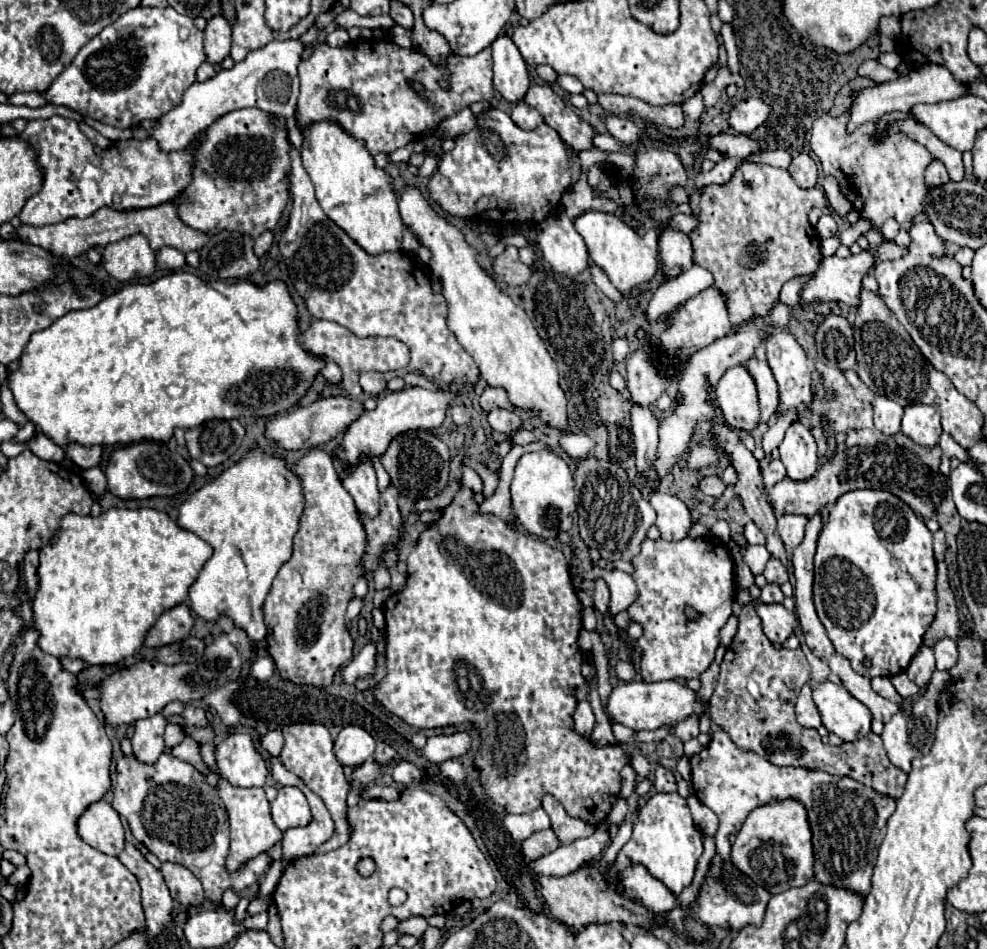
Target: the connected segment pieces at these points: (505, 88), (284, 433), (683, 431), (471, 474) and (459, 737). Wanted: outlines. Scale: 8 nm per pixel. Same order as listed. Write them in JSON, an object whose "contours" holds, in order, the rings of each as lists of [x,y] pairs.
{"contours":[[[[500,35],[492,43],[492,57],[496,91],[510,103],[522,101],[530,87],[530,77],[526,61],[514,41],[506,35]]],[[[348,397],[318,399],[308,407],[296,407],[296,411],[288,411],[274,417],[266,427],[266,435],[274,439],[282,449],[314,449],[334,439],[362,413],[364,413],[364,405],[358,399],[348,399]]],[[[778,303],[772,313],[768,315],[768,319],[752,319],[748,323],[744,323],[738,331],[710,343],[708,347],[700,349],[698,353],[694,353],[688,361],[688,367],[682,375],[682,379],[678,381],[678,391],[680,391],[680,403],[672,409],[672,413],[662,421],[660,425],[660,445],[658,445],[658,461],[656,461],[656,473],[660,477],[664,477],[672,465],[678,461],[678,455],[682,455],[688,447],[688,441],[692,437],[692,429],[694,429],[694,423],[696,421],[706,421],[706,419],[712,419],[712,415],[716,415],[716,403],[708,403],[708,399],[716,399],[714,391],[708,393],[706,391],[706,377],[712,385],[712,389],[716,389],[716,383],[720,379],[720,375],[724,375],[724,371],[728,367],[734,367],[738,363],[742,363],[744,359],[750,359],[754,355],[754,349],[756,345],[762,341],[762,329],[766,325],[786,325],[788,319],[792,317],[792,307],[784,305],[784,303]]],[[[462,467],[462,479],[460,479],[460,483],[464,487],[470,487],[474,493],[482,491],[482,477],[472,467]]],[[[466,731],[454,733],[454,735],[438,735],[430,737],[422,749],[422,755],[432,761],[440,763],[446,759],[454,759],[464,755],[470,749],[470,735]]]]}

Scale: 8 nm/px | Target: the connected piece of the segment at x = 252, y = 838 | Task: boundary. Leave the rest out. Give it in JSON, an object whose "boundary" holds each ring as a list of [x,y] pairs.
{"boundary":[[[220,779],[216,791],[224,801],[230,819],[230,851],[226,857],[226,869],[234,873],[240,867],[244,867],[252,857],[270,851],[282,839],[282,831],[274,825],[270,817],[270,803],[266,799],[264,789],[232,787],[230,783],[224,783],[224,779]]]}

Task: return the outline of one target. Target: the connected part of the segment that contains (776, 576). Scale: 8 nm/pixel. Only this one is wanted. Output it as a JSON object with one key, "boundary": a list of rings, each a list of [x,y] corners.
{"boundary":[[[770,559],[766,563],[766,569],[764,569],[764,577],[768,583],[776,583],[776,585],[784,585],[788,581],[788,571],[786,567],[778,561],[778,559]]]}

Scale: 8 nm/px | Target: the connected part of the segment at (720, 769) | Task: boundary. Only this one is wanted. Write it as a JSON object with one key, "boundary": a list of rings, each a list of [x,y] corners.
{"boundary":[[[722,729],[712,733],[712,741],[708,747],[704,747],[700,753],[690,757],[692,765],[692,787],[696,797],[710,807],[718,819],[720,829],[714,835],[718,857],[724,861],[730,859],[730,833],[738,833],[748,813],[760,805],[768,805],[772,801],[782,799],[796,799],[806,807],[808,823],[812,829],[812,847],[814,847],[814,879],[822,885],[834,885],[838,889],[848,889],[856,893],[858,897],[866,897],[870,891],[870,879],[872,879],[872,867],[876,863],[874,847],[878,849],[884,835],[886,835],[886,821],[890,819],[896,799],[888,795],[880,795],[872,787],[866,787],[850,777],[838,777],[824,771],[810,771],[804,767],[778,767],[772,765],[766,757],[754,753],[754,751],[742,751],[736,747],[736,743],[730,739],[730,735]]]}

